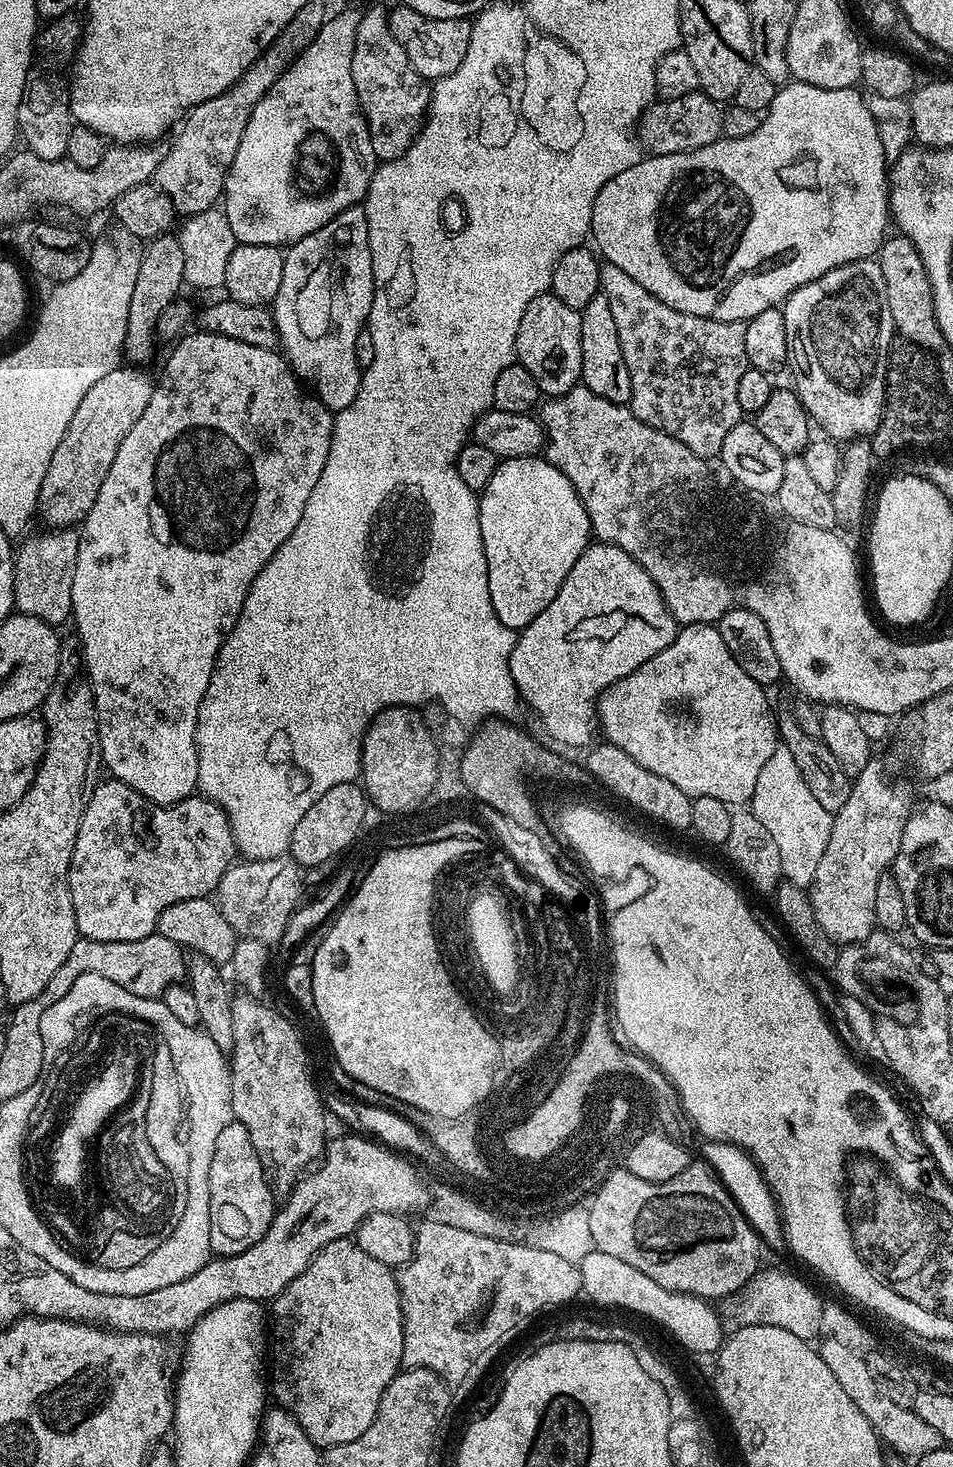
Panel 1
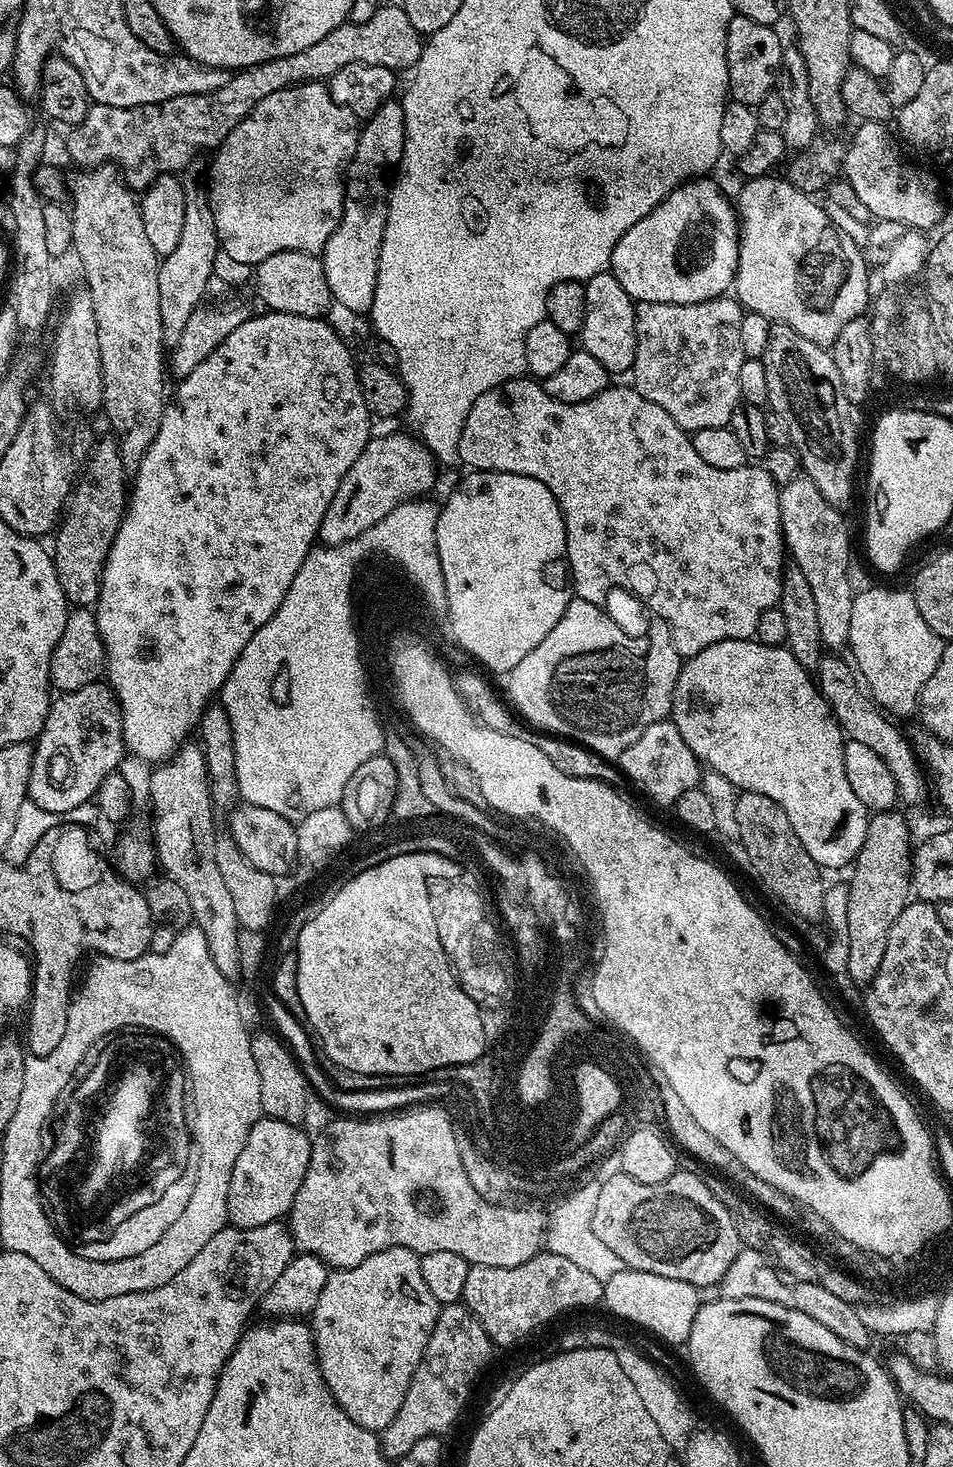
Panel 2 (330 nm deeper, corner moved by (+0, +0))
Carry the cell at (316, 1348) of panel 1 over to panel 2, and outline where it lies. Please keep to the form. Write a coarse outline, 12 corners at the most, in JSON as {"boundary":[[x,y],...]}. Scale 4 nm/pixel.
{"boundary":[[420,1256],[329,1271],[310,1314],[346,1418],[402,1407],[442,1305]]}

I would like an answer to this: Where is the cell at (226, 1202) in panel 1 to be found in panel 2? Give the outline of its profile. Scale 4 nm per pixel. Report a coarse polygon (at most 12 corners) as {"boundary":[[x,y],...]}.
{"boundary":[[256,1121],[230,1174],[228,1224],[283,1221],[306,1178],[303,1127]]}

